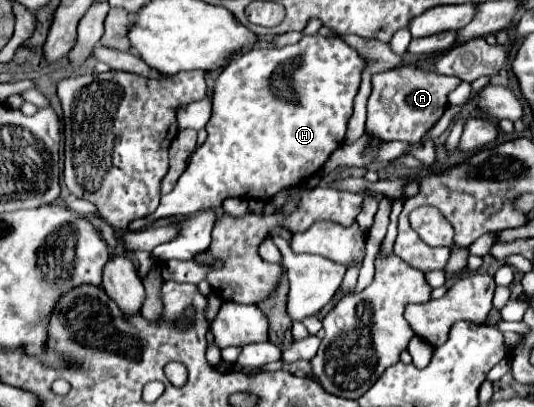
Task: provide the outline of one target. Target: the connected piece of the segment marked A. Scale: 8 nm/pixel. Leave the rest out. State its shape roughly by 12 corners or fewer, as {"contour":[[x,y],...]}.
{"contour":[[414,64],[372,78],[366,132],[416,144],[460,84]]}

